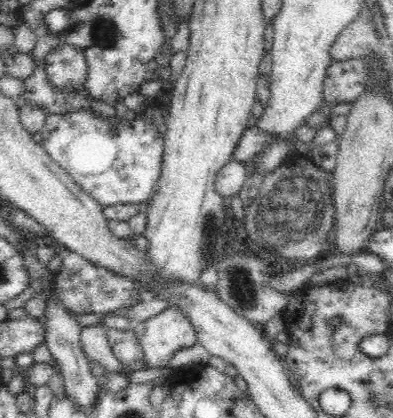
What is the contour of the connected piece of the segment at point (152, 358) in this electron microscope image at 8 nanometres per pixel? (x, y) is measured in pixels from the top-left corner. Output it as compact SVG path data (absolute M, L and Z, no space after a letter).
M169 306L133 328L142 348L142 358L149 368L167 367L173 354L198 343L195 327L179 307Z

